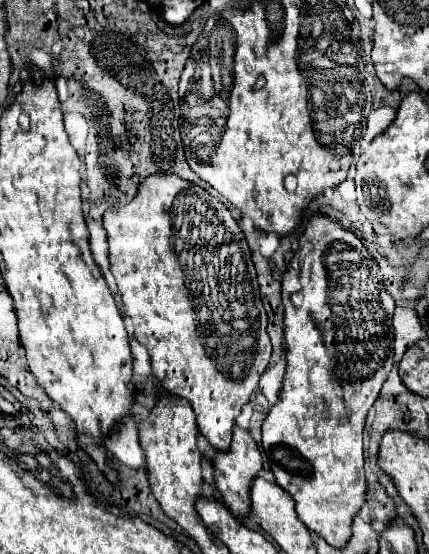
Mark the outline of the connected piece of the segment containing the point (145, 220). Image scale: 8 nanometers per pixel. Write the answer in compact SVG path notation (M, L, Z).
M151 175L139 185L139 191L137 191L137 195L135 195L135 199L131 203L105 213L103 227L107 231L111 273L113 273L115 281L117 281L117 287L119 287L119 291L123 295L125 315L133 321L135 339L141 345L145 345L147 351L149 351L151 367L153 367L153 375L155 375L157 383L167 393L173 393L173 395L177 395L181 399L187 399L191 403L191 407L195 411L195 417L197 417L197 427L205 435L205 439L211 443L213 449L229 451L235 419L241 413L243 405L251 399L253 391L257 389L259 377L267 369L269 357L271 357L271 343L269 343L269 335L265 331L267 329L267 315L265 315L265 309L263 309L261 297L259 297L259 283L257 283L255 267L253 267L253 261L251 261L251 251L249 251L249 245L247 245L237 221L233 219L229 209L219 199L209 195L205 189L201 189L201 187L181 179L177 175Z

